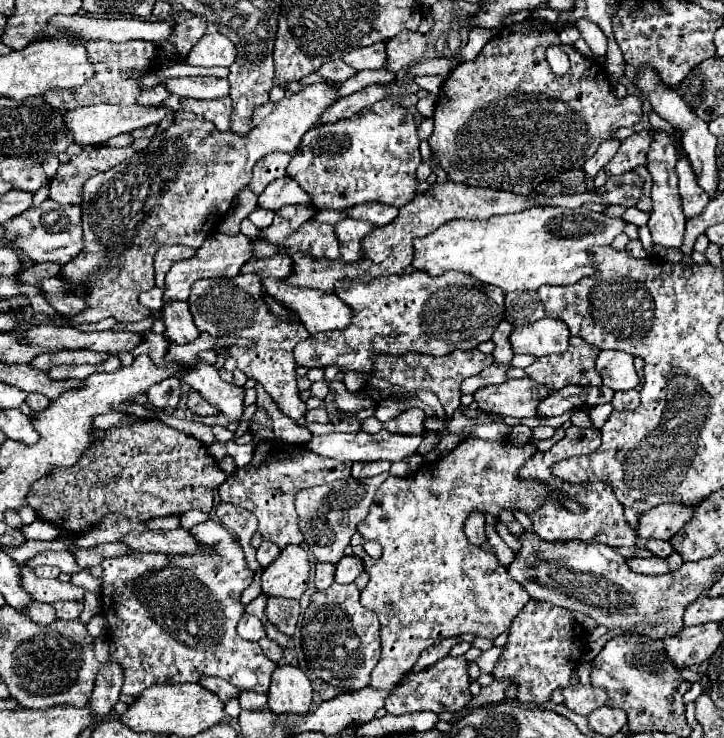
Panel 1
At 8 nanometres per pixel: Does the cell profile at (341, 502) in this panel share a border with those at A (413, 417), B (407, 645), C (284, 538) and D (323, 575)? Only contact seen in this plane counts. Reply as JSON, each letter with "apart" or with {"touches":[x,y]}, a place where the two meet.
{"A":"apart","B":{"touches":[372,502]},"C":{"touches":[307,488]},"D":{"touches":[326,562]}}

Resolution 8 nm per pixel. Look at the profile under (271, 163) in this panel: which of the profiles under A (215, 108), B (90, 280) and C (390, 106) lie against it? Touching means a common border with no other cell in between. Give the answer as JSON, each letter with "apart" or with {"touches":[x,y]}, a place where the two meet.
{"A":"apart","B":{"touches":[264,157]},"C":{"touches":[287,164]}}

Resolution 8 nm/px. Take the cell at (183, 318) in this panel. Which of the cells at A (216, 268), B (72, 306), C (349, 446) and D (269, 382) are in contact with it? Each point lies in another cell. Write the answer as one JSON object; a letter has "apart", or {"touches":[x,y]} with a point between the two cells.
{"A":{"touches":[176,300]},"B":"apart","C":"apart","D":{"touches":[192,317]}}

